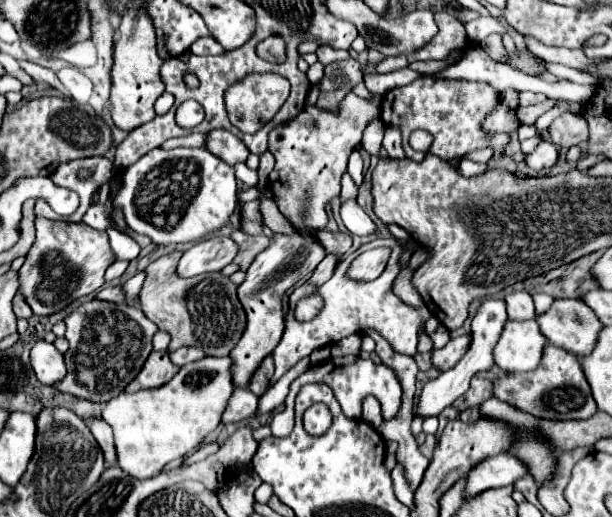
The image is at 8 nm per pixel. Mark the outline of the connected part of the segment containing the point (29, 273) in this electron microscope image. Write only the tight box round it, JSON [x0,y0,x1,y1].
[18,219,114,317]

